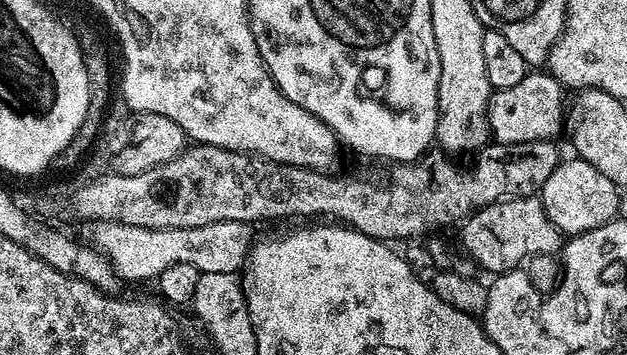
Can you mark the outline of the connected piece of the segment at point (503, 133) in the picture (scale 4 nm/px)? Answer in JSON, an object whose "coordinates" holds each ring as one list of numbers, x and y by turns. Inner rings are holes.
{"coordinates":[[541,69,530,70,519,81,519,85,511,85,511,89,494,90,489,97,487,114,489,114,489,131,493,134,492,142,497,145,511,143,534,143,540,139,546,141,554,138,553,134,563,123,563,107,561,111,562,84,554,75]]}

